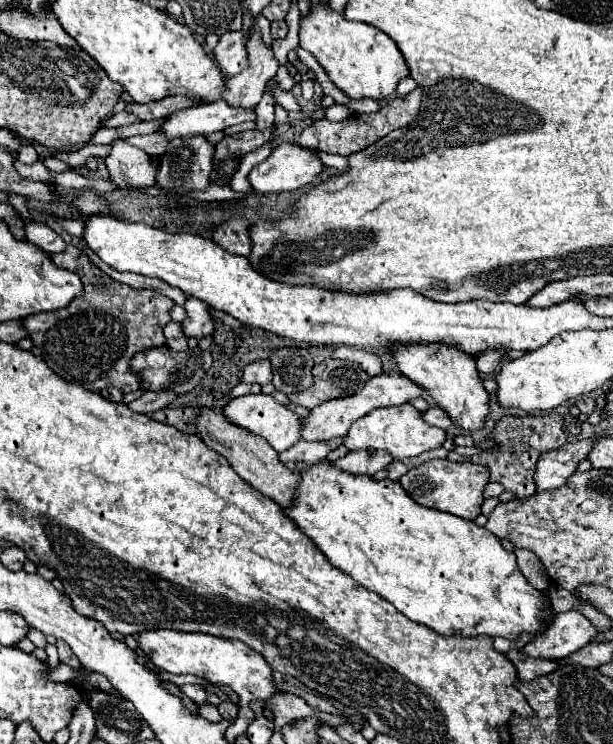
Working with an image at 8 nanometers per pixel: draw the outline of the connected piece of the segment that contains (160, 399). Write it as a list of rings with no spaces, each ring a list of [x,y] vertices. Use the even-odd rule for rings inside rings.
[[[144,392],[138,400],[130,402],[128,408],[134,412],[140,412],[140,414],[150,414],[150,412],[162,410],[174,398],[176,398],[176,394],[172,394],[172,392]]]

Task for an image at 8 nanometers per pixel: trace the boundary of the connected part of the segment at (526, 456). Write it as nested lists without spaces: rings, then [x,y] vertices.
[[[546,412],[546,414],[534,414],[534,416],[506,416],[502,418],[494,432],[490,434],[492,440],[496,440],[496,450],[498,452],[482,452],[478,456],[460,456],[456,452],[448,454],[450,462],[486,462],[488,470],[490,470],[490,482],[498,482],[504,486],[504,490],[510,490],[518,500],[530,498],[536,492],[536,484],[534,484],[534,470],[536,470],[536,462],[544,452],[550,452],[554,448],[564,446],[566,440],[566,432],[564,432],[564,418],[560,414],[554,412]]]

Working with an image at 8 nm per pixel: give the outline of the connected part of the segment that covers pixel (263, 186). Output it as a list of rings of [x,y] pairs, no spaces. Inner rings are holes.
[[[282,142],[280,146],[274,148],[270,158],[266,158],[264,162],[256,164],[250,170],[248,182],[252,184],[252,190],[256,190],[258,194],[278,194],[278,192],[292,192],[292,190],[304,188],[316,176],[320,176],[320,172],[322,172],[322,162],[314,154],[314,150],[306,150],[306,148],[300,148],[298,144]]]

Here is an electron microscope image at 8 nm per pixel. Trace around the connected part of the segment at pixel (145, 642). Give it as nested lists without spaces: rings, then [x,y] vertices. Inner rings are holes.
[[[150,630],[138,634],[140,648],[150,654],[154,666],[170,674],[194,674],[204,678],[212,684],[224,684],[234,690],[240,697],[238,716],[242,716],[251,724],[256,716],[249,707],[252,700],[270,700],[280,690],[272,678],[272,666],[262,658],[262,654],[254,652],[250,646],[242,644],[240,640],[226,640],[214,638],[210,634],[188,634],[176,630]]]

